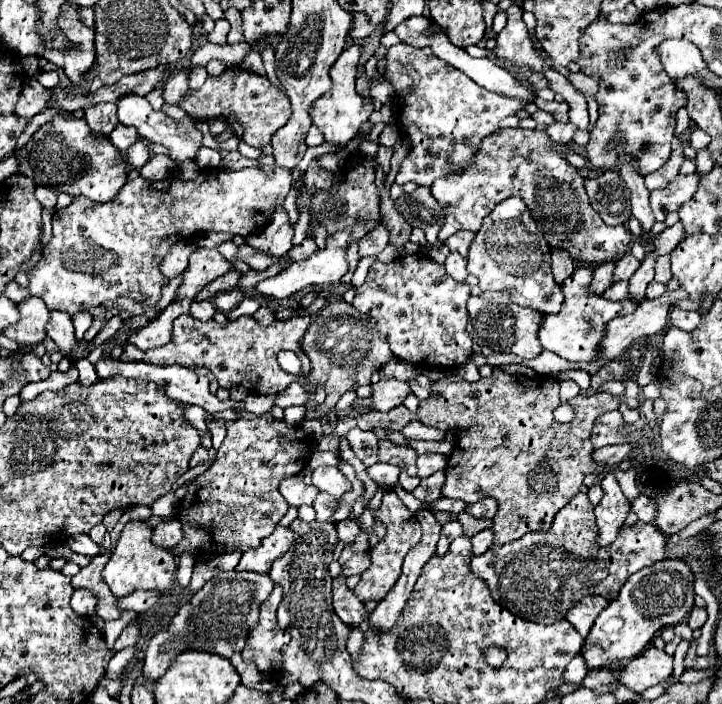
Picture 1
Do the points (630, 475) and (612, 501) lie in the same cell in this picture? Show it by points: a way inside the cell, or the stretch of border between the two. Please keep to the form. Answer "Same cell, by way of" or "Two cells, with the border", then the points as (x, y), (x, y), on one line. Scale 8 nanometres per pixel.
Two cells, with the border (611, 470), (614, 472), (614, 475), (616, 476), (616, 481), (620, 484), (620, 487), (622, 488), (624, 495), (630, 501), (631, 504)

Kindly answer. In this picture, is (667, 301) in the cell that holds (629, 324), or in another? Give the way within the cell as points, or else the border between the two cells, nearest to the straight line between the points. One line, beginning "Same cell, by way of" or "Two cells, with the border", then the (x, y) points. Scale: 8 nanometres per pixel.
Same cell, by way of (650, 319)

